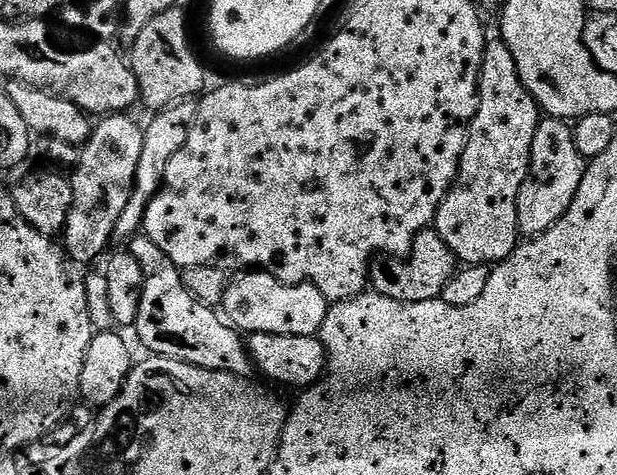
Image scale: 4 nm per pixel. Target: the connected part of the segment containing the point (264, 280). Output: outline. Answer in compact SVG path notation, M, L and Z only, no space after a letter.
M243 270L235 275L228 279L221 308L226 319L240 333L272 332L282 336L313 336L321 330L329 301L312 284L282 284L262 270Z

